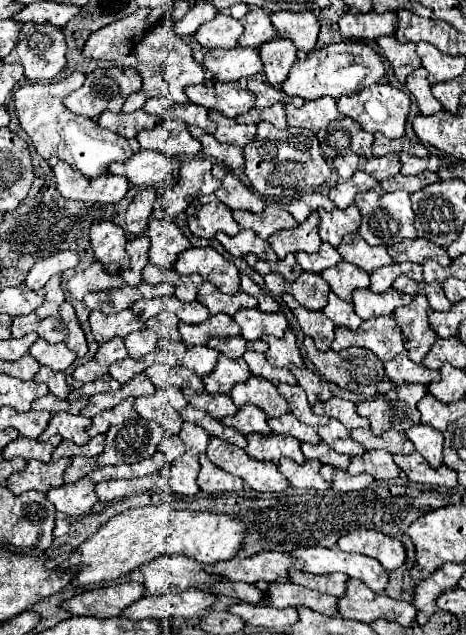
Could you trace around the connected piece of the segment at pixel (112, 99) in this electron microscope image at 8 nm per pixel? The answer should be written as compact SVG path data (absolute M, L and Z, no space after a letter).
M108 67L86 75L86 83L64 97L64 105L88 119L100 117L102 111L118 113L130 93L142 89L142 77L134 69Z

